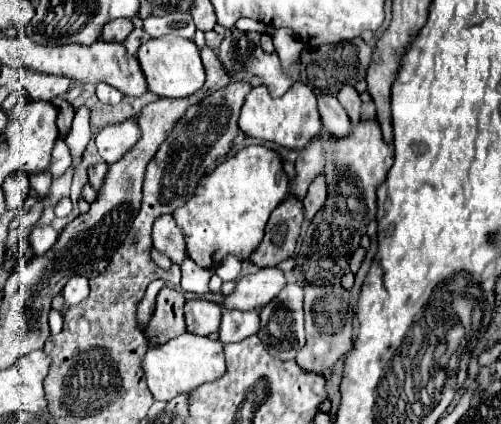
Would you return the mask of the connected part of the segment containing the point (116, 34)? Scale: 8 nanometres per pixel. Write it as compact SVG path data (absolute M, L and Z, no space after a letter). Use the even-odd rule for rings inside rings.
M113 20L113 22L105 24L101 38L105 42L123 42L131 30L133 30L131 20Z

